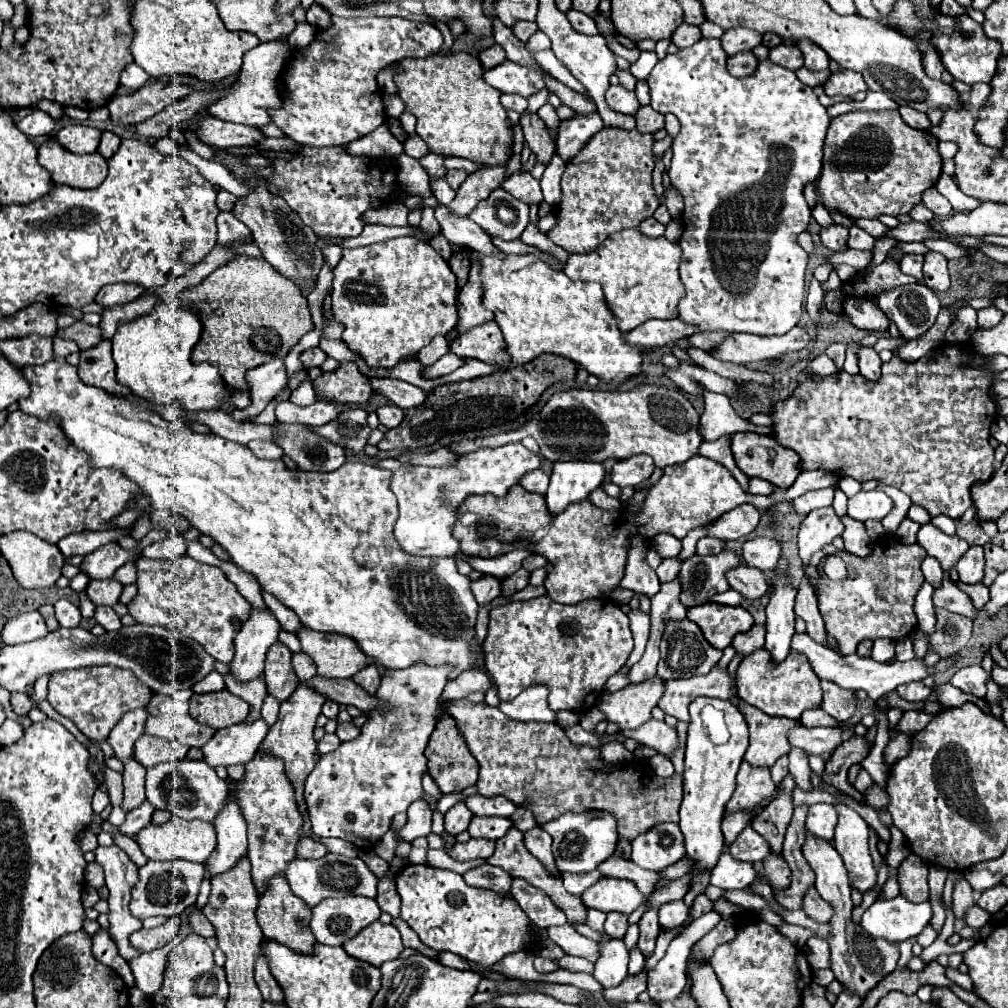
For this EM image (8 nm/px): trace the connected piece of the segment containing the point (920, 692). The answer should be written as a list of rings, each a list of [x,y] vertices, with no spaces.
[[[910,682],[910,684],[902,684],[896,688],[896,692],[904,698],[904,700],[926,700],[928,694],[932,692],[932,688],[928,688],[924,682]]]

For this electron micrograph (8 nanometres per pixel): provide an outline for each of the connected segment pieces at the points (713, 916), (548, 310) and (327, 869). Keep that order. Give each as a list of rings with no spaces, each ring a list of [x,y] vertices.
[[[708,912],[696,920],[692,920],[678,938],[674,938],[668,946],[666,956],[658,962],[658,966],[648,972],[648,994],[660,1004],[662,1000],[674,1000],[686,988],[686,960],[690,948],[716,924],[720,916],[716,912]]]
[[[482,256],[482,286],[484,300],[482,304],[494,312],[496,322],[504,334],[508,354],[516,366],[526,364],[540,354],[556,354],[572,360],[580,370],[586,370],[592,376],[608,384],[622,384],[628,378],[634,378],[642,372],[642,354],[646,348],[638,344],[630,344],[622,338],[618,330],[618,322],[610,312],[604,292],[598,282],[572,282],[564,272],[554,272],[544,262],[534,256],[506,256],[506,260],[498,260],[496,256]]]
[[[326,854],[318,860],[294,860],[288,864],[286,880],[290,890],[302,898],[310,908],[314,908],[324,898],[340,898],[340,896],[368,896],[376,898],[376,884],[378,878],[370,872],[370,868],[360,858],[346,858],[340,854]]]

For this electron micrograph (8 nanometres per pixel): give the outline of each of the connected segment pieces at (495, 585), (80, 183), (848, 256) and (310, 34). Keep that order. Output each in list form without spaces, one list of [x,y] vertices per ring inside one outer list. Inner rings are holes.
[[[494,576],[480,578],[480,580],[472,582],[470,588],[472,588],[472,594],[474,594],[474,598],[476,598],[476,602],[478,602],[480,606],[492,602],[492,600],[498,598],[500,592],[502,592],[502,584],[500,584],[500,580],[494,578]]]
[[[48,140],[40,146],[38,162],[50,172],[54,184],[82,190],[98,188],[108,174],[108,164],[102,160],[102,156],[74,156],[60,144],[54,144],[54,140]]]
[[[844,250],[844,252],[834,252],[828,256],[830,264],[850,264],[856,270],[864,270],[872,262],[872,252],[866,250]]]
[[[300,22],[296,26],[296,32],[290,34],[290,48],[300,48],[300,46],[306,46],[310,44],[310,40],[314,40],[314,28],[308,24],[308,22]]]

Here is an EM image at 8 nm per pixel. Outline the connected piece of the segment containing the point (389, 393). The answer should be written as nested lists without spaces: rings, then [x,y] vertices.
[[[370,378],[370,384],[374,384],[374,390],[378,394],[384,394],[388,400],[392,400],[402,410],[418,408],[426,402],[426,394],[422,388],[412,386],[402,380],[394,378]]]

